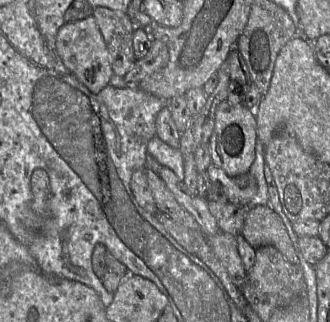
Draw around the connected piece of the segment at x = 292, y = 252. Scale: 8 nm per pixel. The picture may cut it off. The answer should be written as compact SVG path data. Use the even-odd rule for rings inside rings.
M255 205L248 208L241 235L254 248L272 246L290 263L299 265L299 258L286 226L269 205Z

